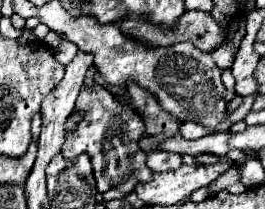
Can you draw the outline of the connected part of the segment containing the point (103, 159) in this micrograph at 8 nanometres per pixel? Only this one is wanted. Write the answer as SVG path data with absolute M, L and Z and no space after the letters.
M92 65L90 73L86 73L86 85L82 85L78 101L74 105L74 109L82 109L82 121L78 123L78 129L74 129L74 133L66 133L62 155L66 155L68 161L74 161L78 155L88 153L100 193L106 193L108 189L132 193L138 181L146 183L152 179L152 171L146 165L146 153L142 153L142 147L138 145L144 133L144 123L138 113L122 101L122 97L114 97L114 93L98 85L94 77L96 67Z

